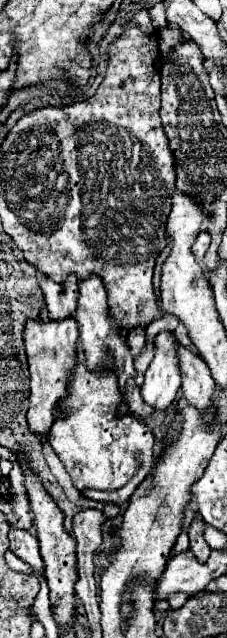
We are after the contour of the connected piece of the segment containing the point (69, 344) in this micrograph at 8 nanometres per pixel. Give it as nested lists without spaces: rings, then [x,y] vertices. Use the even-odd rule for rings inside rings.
[[[72,316],[62,320],[26,320],[24,324],[24,350],[28,358],[30,370],[30,408],[28,408],[28,424],[30,430],[38,436],[46,436],[50,424],[54,422],[54,408],[58,400],[66,394],[68,376],[72,368],[72,360],[76,358],[76,340],[78,326]]]

